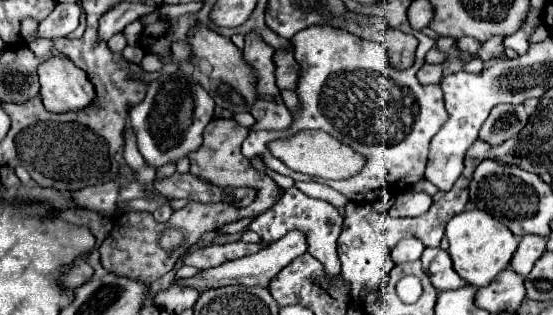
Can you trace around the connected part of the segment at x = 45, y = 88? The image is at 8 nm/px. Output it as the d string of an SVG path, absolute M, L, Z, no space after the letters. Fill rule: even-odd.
M51 54L39 66L41 100L49 112L71 112L91 104L95 98L93 86L85 72L69 58Z

